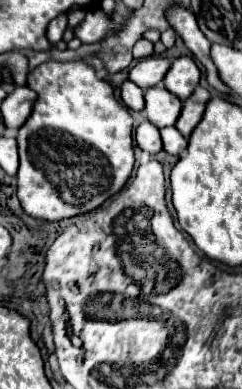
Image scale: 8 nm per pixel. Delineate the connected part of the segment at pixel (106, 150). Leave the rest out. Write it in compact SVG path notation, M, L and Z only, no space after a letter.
M83 60L43 62L27 76L27 86L37 94L31 116L19 128L19 172L17 198L23 210L39 220L57 222L99 208L107 198L117 194L133 170L133 118L115 98L113 86L97 78L95 68Z

